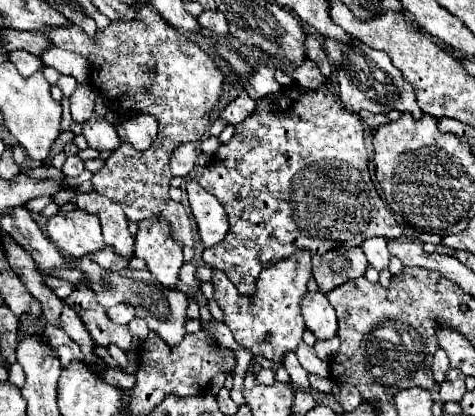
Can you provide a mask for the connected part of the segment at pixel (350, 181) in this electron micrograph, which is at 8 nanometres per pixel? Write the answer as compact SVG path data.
M301 84L283 88L285 92L281 90L257 102L255 112L235 126L233 138L219 146L199 176L199 184L219 198L231 224L225 240L207 248L203 260L211 268L223 270L243 296L255 294L255 280L263 268L291 258L297 250L325 254L341 246L361 246L361 242L373 236L387 240L397 240L401 236L397 220L371 182L359 116L345 110L341 100L327 88L309 90Z

